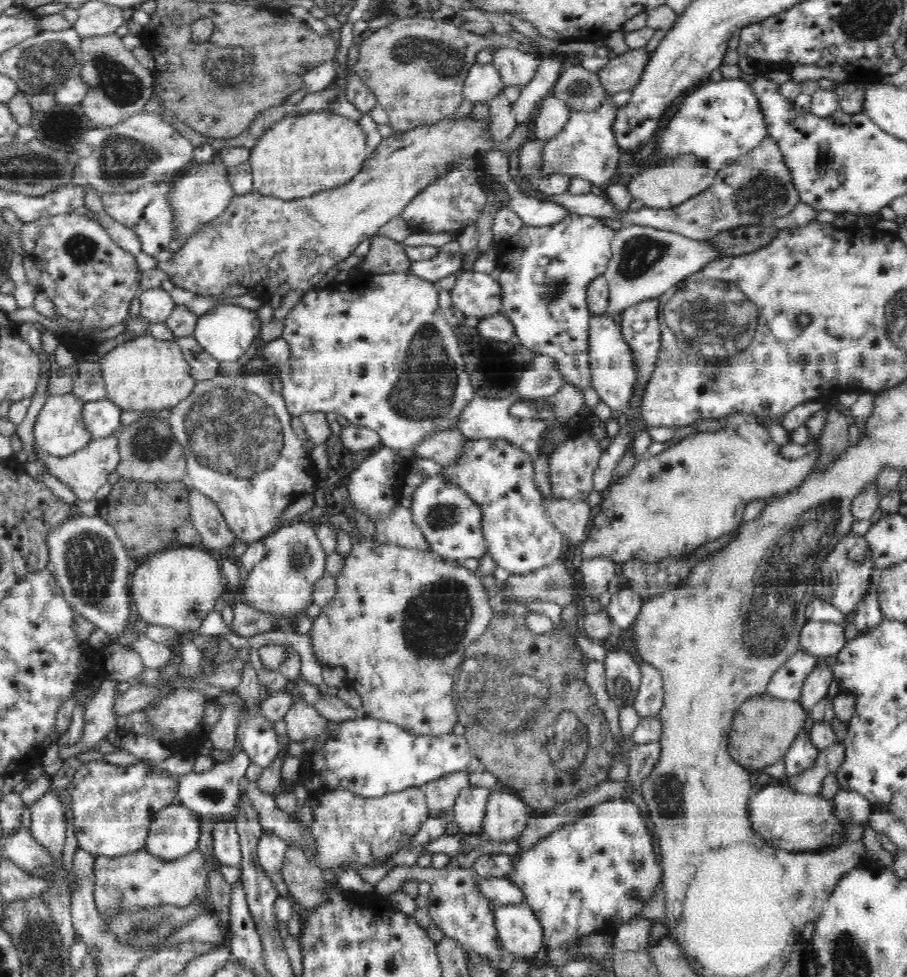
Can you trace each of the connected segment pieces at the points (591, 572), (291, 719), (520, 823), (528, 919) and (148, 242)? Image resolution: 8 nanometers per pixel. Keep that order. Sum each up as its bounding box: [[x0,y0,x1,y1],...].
[[579,557,616,600],[286,697,330,741],[482,790,530,842],[494,903,546,961],[98,182,176,258]]

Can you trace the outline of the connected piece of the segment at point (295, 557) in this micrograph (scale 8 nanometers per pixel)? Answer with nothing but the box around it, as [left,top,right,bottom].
[236,521,327,620]

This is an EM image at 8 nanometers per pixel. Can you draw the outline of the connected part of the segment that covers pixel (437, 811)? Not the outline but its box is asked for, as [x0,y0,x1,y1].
[424,772,470,816]

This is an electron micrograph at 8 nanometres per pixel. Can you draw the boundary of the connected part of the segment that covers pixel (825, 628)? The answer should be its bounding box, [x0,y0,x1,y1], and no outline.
[799,619,847,657]

